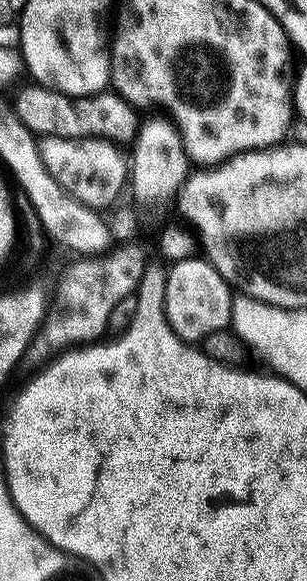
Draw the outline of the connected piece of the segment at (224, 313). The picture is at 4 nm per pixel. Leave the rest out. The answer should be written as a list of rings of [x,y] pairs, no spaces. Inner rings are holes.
[[[201,256],[186,257],[173,262],[166,271],[164,320],[179,339],[187,343],[205,342],[208,335],[226,329],[232,315],[235,294],[217,264],[201,261]]]

